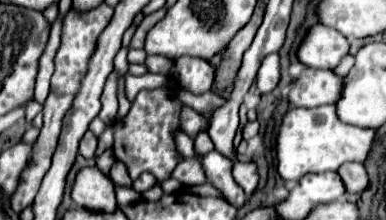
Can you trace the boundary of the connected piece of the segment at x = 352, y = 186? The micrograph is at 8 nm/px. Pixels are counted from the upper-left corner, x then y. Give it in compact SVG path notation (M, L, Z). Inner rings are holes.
M344 163L340 169L338 169L344 185L346 185L346 191L348 195L360 195L368 189L368 173L366 173L366 167L362 163Z

